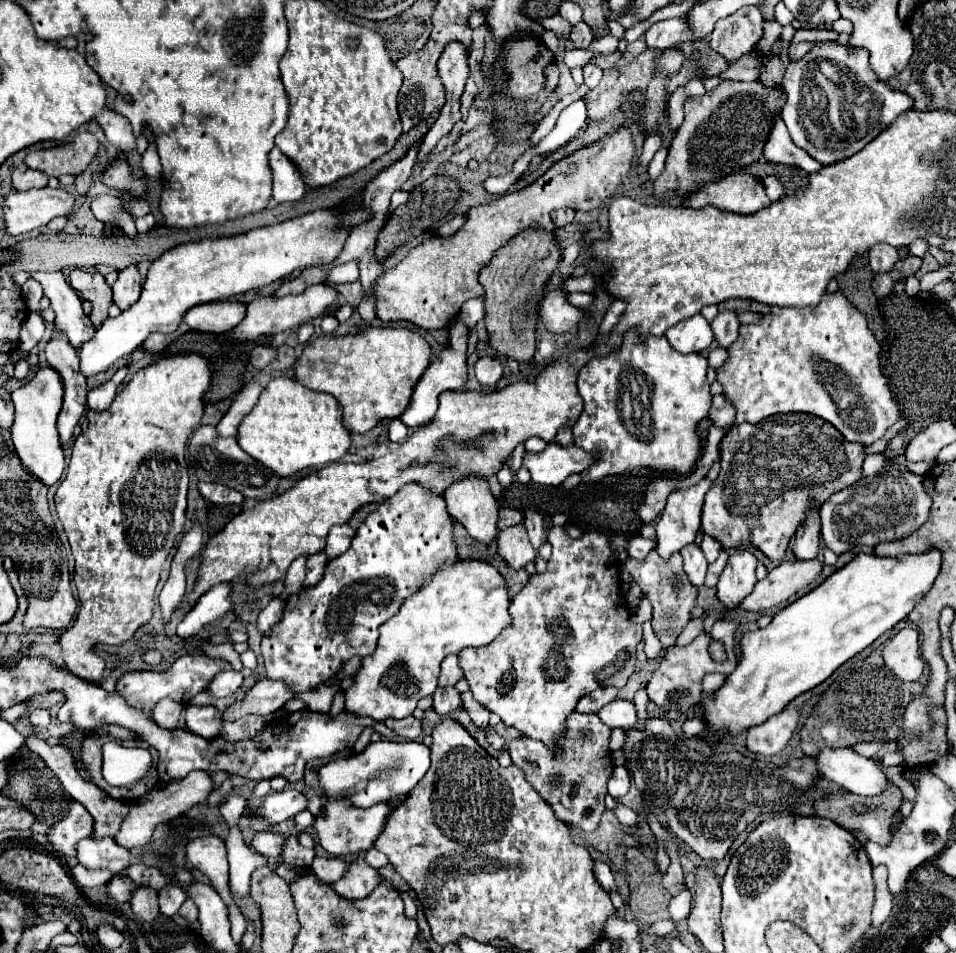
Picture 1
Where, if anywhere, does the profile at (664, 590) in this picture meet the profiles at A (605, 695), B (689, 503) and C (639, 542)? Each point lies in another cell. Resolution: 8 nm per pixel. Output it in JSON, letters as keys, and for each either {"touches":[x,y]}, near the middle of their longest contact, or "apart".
{"A":"apart","B":{"touches":[665,557]},"C":{"touches":[644,558]}}

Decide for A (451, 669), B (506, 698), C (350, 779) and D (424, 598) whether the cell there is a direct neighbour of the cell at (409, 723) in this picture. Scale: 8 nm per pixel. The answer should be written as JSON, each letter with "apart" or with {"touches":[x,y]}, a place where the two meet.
{"A":"apart","B":"apart","C":{"touches":[405,740]},"D":{"touches":[396,717]}}

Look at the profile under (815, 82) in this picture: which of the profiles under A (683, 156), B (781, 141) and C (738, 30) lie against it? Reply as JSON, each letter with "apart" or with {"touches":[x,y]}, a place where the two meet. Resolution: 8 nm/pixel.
{"A":{"touches":[785,99]},"B":{"touches":[798,145]},"C":"apart"}

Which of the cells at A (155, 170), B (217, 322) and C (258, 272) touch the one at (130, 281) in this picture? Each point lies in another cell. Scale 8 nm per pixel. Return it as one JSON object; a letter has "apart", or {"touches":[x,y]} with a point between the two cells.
{"A":"apart","B":"apart","C":{"touches":[136,300]}}

